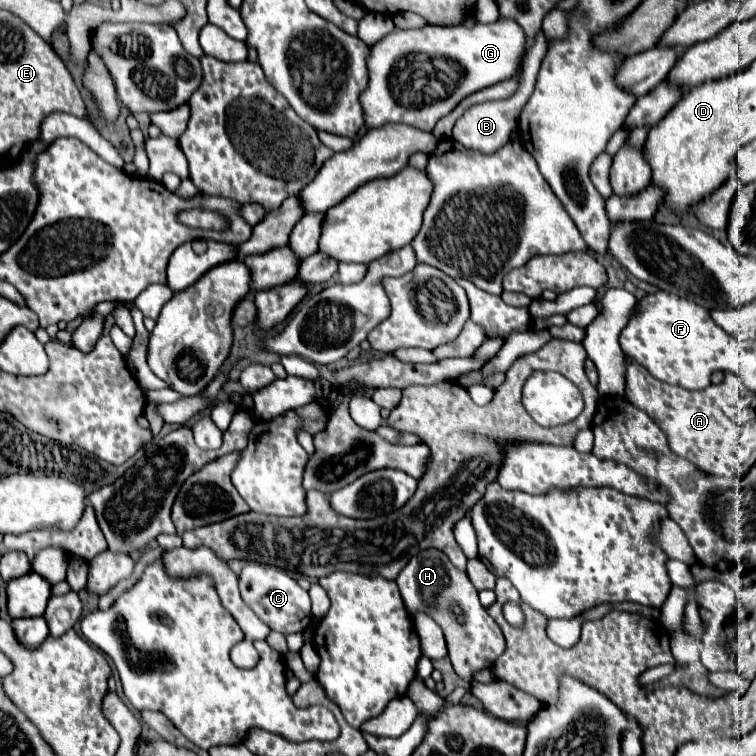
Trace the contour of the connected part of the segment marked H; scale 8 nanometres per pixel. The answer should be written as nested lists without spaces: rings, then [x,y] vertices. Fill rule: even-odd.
[[[430,548],[412,556],[396,582],[410,616],[416,616],[416,612],[428,612],[428,616],[440,624],[448,644],[448,658],[454,666],[454,672],[462,680],[472,682],[474,672],[490,668],[504,652],[504,636],[498,624],[480,604],[478,590],[472,586],[466,572],[460,572],[456,566],[452,566],[444,552]]]

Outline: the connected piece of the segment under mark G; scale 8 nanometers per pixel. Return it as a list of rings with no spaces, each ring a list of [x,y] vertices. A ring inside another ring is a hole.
[[[496,20],[492,24],[474,24],[474,26],[424,26],[418,30],[400,30],[396,28],[384,40],[378,40],[376,46],[372,46],[372,52],[368,56],[368,70],[370,80],[368,88],[360,94],[360,106],[364,108],[364,122],[368,128],[380,128],[384,124],[408,124],[412,128],[420,128],[424,132],[432,132],[436,122],[452,112],[456,104],[466,98],[468,94],[474,94],[490,84],[502,82],[516,74],[520,68],[520,60],[524,56],[524,32],[514,20]],[[408,54],[426,54],[430,60],[436,60],[436,70],[430,76],[430,84],[422,86],[420,90],[414,90],[412,80],[400,90],[400,94],[394,94],[392,86],[392,72],[404,60]]]

